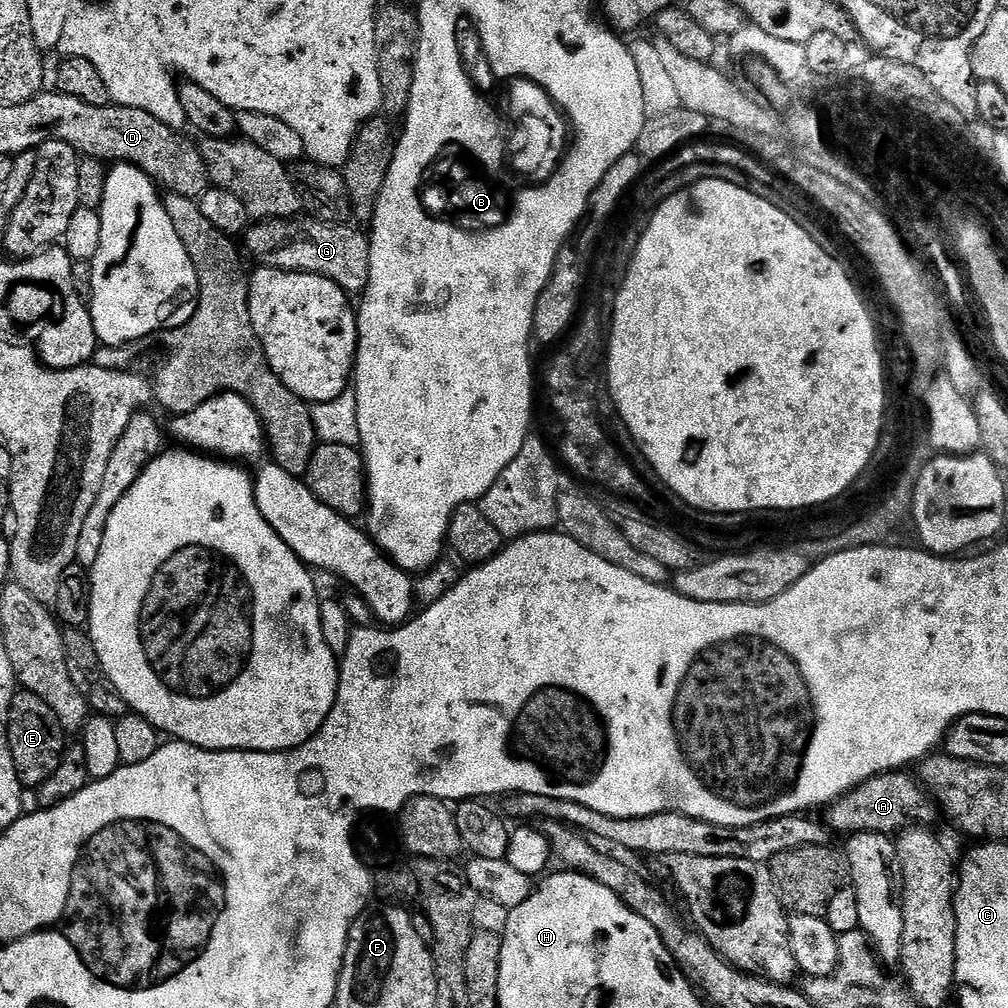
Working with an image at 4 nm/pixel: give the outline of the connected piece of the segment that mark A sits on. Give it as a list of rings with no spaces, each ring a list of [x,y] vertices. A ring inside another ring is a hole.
[[[904,770],[884,772],[881,776],[872,776],[857,788],[850,789],[845,796],[840,796],[833,804],[827,805],[827,827],[833,833],[865,832],[895,837],[909,825],[932,826],[938,817],[938,805],[919,779],[915,775],[907,776],[908,774]]]

